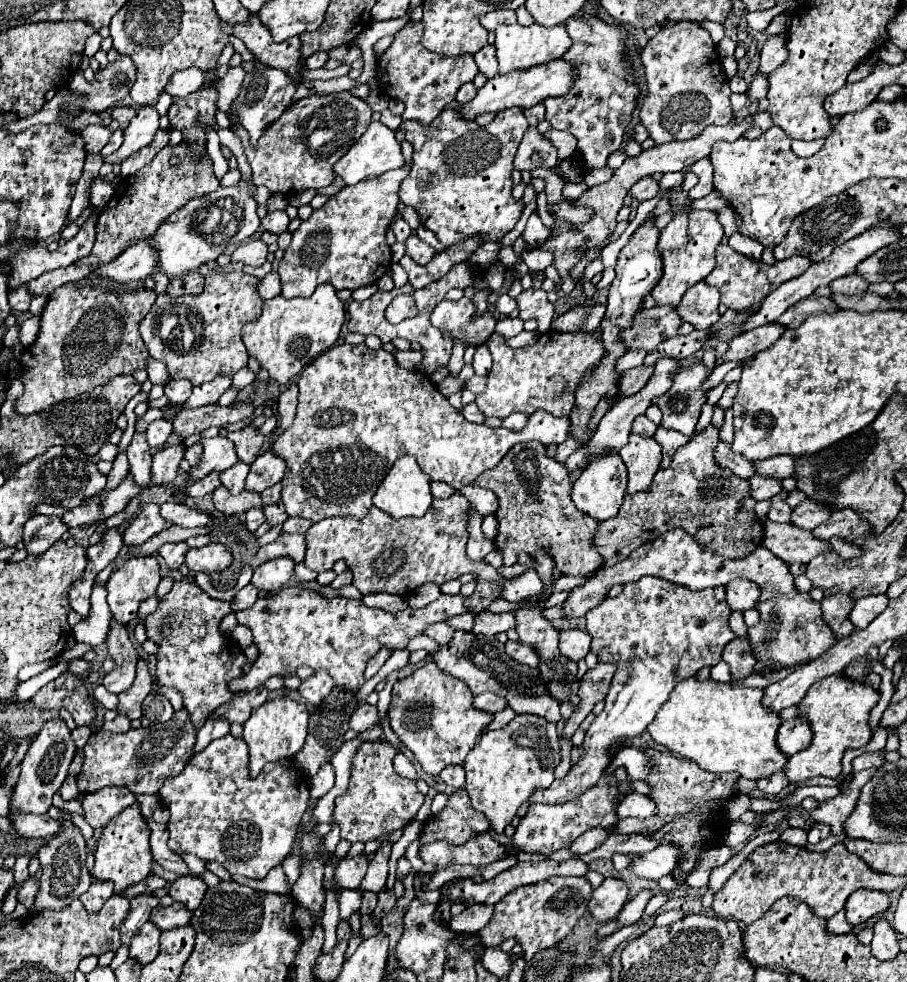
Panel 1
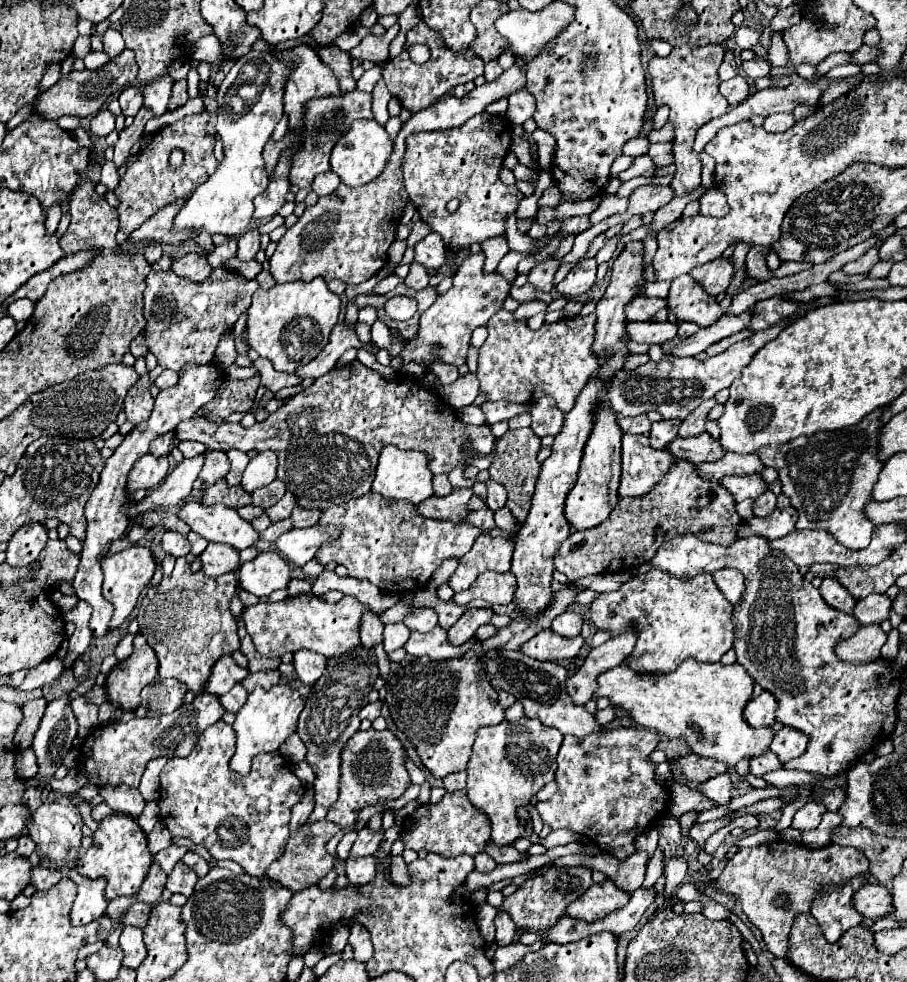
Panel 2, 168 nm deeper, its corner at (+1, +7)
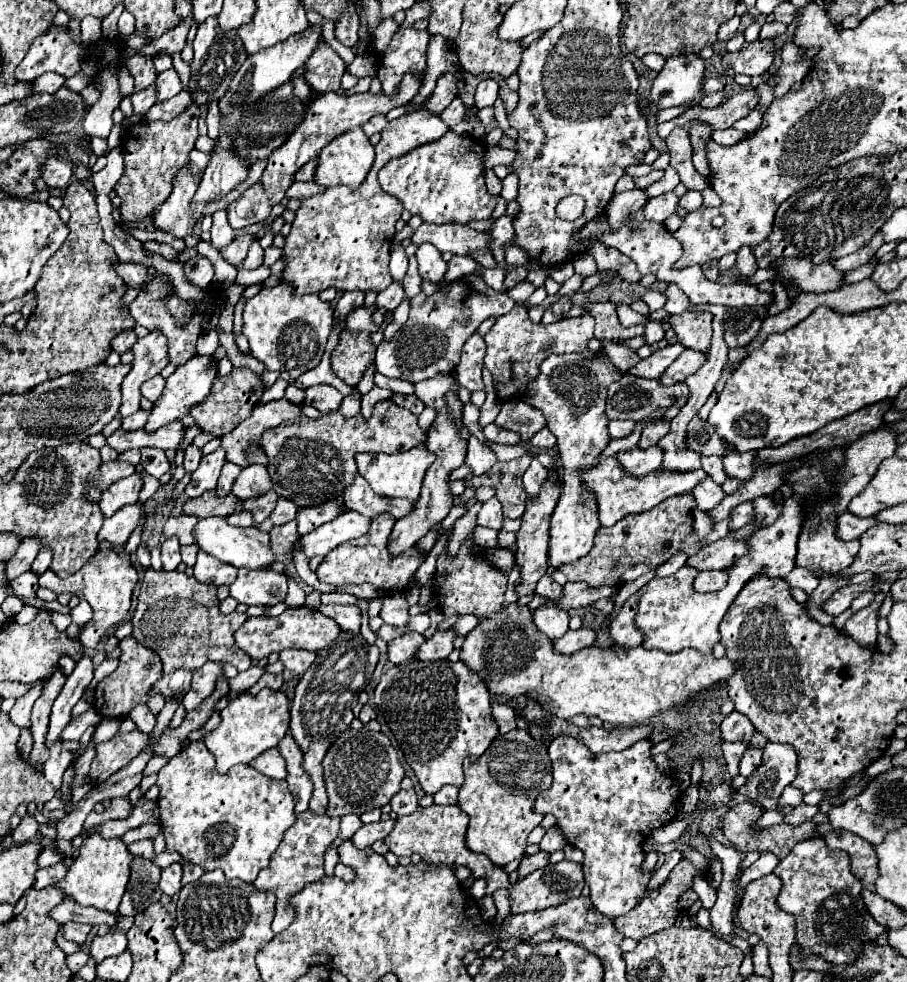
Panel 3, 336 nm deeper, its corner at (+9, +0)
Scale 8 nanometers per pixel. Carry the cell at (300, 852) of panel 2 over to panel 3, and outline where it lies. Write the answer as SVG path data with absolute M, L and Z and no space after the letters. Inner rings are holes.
M305 810L297 816L295 824L285 832L281 846L273 852L273 858L269 860L269 866L259 872L259 878L253 882L257 890L271 890L276 896L275 916L271 922L271 928L275 934L281 934L287 930L287 926L293 922L295 911L290 905L285 905L291 900L293 894L301 892L307 884L317 882L325 876L323 870L323 856L325 850L331 846L331 842L337 838L339 832L339 818L329 818L327 814L315 814L311 810Z

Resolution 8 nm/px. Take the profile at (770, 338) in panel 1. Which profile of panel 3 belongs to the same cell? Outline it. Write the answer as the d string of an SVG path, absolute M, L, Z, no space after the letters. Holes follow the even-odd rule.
M683 350L683 354L679 354L679 358L665 370L665 374L661 374L659 382L663 386L671 386L677 382L683 382L689 374L695 374L703 362L705 362L705 354L695 352L695 350Z

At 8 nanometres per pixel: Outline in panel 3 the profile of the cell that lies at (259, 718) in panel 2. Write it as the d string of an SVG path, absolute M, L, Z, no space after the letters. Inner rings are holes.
M263 688L257 696L245 692L239 694L235 700L231 700L229 706L219 712L219 716L221 724L215 730L207 732L203 736L203 742L215 756L217 770L225 774L231 766L247 764L261 752L277 746L277 742L289 730L289 700L281 690L273 692L269 688Z

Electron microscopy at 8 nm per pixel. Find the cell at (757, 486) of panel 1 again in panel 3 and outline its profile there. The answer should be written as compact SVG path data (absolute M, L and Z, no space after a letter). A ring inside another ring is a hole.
M705 478L705 482L699 482L693 488L693 498L697 502L699 510L711 510L715 504L721 502L721 498L725 498L725 492L721 490L721 486L717 486L711 478Z

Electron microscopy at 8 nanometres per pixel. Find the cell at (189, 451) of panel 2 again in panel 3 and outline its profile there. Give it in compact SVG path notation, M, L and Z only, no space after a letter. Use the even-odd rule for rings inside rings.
M191 444L191 446L185 450L185 462L183 462L183 468L185 468L189 474L193 474L193 472L197 470L197 466L199 466L201 456L203 456L201 448L197 448L197 446Z

